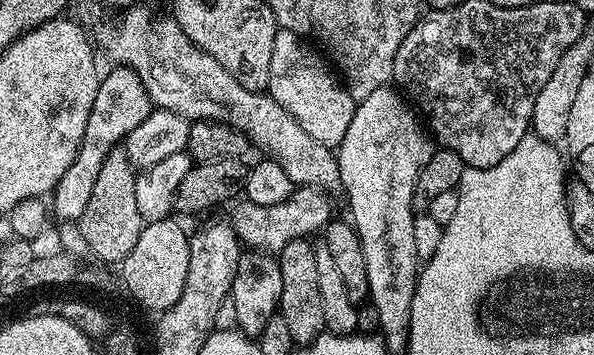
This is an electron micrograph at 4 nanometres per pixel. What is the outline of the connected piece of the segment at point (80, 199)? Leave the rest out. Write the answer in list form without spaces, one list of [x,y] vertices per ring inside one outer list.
[[[114,66],[111,69],[107,76],[105,73],[98,81],[96,102],[92,102],[92,114],[88,114],[88,126],[84,126],[84,138],[80,142],[80,150],[76,154],[72,166],[68,166],[68,170],[64,170],[64,178],[60,178],[60,182],[54,187],[52,193],[53,215],[55,212],[60,218],[59,221],[62,222],[81,220],[84,210],[88,206],[88,198],[92,198],[92,186],[96,182],[96,174],[100,174],[100,166],[104,162],[104,158],[108,158],[111,150],[119,147],[125,141],[126,136],[132,134],[132,130],[136,130],[136,126],[140,126],[140,122],[144,122],[144,118],[148,118],[148,114],[152,110],[148,90],[144,90],[144,82],[140,82],[134,69],[121,66]]]

